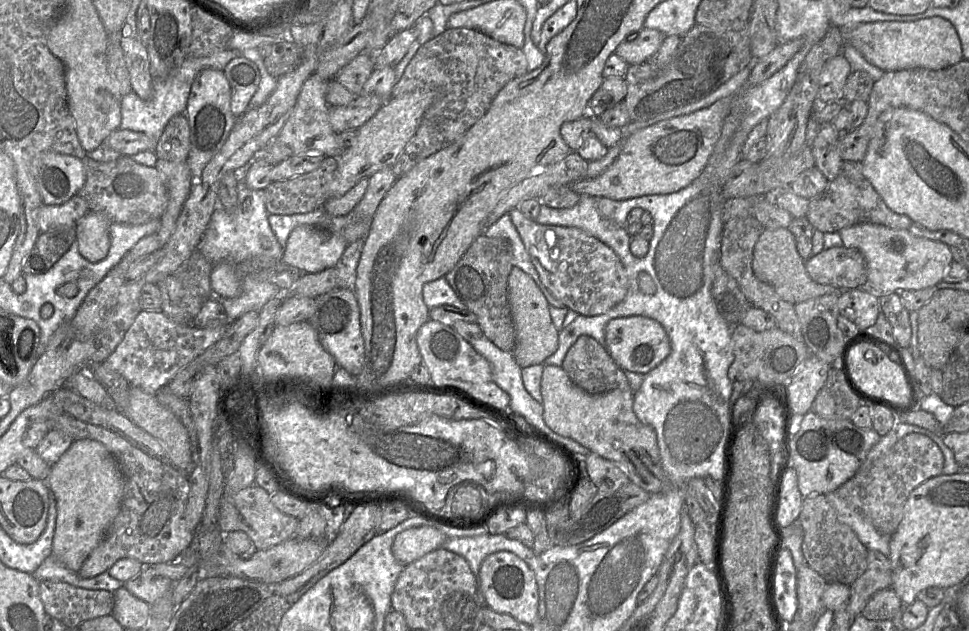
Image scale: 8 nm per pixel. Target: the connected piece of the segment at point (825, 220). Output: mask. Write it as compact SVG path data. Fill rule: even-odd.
M844 161L838 176L828 182L825 190L809 200L805 218L811 225L823 232L839 232L841 229L856 224L872 223L892 229L909 229L912 220L904 215L893 212L887 207L881 196L863 174L862 162Z

